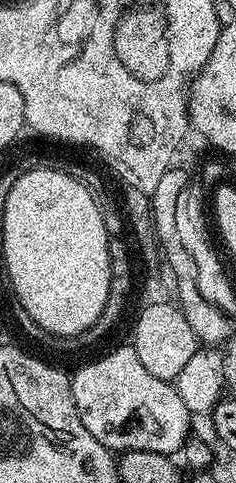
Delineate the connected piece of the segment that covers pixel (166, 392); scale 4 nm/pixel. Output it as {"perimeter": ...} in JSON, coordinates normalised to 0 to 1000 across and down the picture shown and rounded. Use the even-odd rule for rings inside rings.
{"perimeter":[[[559,716],[500,720],[297,778],[297,805],[339,874],[441,925],[487,940],[674,936],[699,944],[767,938],[809,909],[814,849],[780,836],[742,797],[682,787],[627,766]]]}

